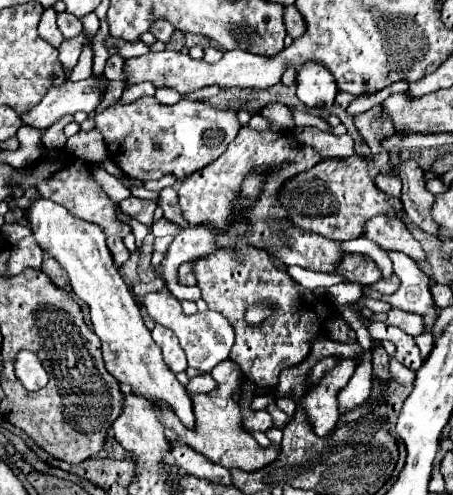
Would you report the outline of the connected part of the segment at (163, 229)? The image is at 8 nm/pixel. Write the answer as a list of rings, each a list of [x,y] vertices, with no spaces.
[[[161,218],[161,220],[153,222],[151,232],[153,232],[155,236],[167,236],[167,234],[177,236],[177,234],[181,232],[181,226],[177,226],[175,222],[171,222],[171,220],[167,220],[167,218]]]

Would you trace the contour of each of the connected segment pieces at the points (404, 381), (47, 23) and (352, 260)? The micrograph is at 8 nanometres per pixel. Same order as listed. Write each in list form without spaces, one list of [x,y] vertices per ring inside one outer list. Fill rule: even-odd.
[[[390,358],[389,371],[391,374],[391,382],[401,385],[413,385],[416,372],[408,369],[394,358]]]
[[[53,8],[43,10],[43,14],[41,14],[41,24],[39,24],[39,36],[41,36],[43,40],[51,42],[51,46],[57,48],[57,46],[63,42],[63,36],[61,36],[61,32],[59,32],[59,28],[57,28],[55,16],[57,16],[57,12],[55,12]]]
[[[347,254],[335,266],[335,272],[341,274],[349,282],[361,282],[365,286],[381,280],[381,270],[377,268],[377,264],[369,256],[363,256],[363,254]]]

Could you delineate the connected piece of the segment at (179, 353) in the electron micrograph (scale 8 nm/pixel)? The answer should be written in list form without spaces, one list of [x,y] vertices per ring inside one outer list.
[[[155,324],[153,328],[153,340],[159,344],[159,348],[163,350],[163,360],[165,364],[171,368],[171,372],[179,374],[179,372],[185,372],[187,370],[187,360],[185,360],[185,352],[183,348],[179,346],[177,338],[175,336],[165,336],[167,328],[165,326],[159,326]]]

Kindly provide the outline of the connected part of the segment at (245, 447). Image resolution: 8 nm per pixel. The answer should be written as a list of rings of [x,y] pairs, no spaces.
[[[225,360],[219,366],[215,366],[210,372],[212,378],[217,382],[217,388],[211,394],[191,394],[191,402],[193,402],[193,412],[195,412],[195,428],[187,428],[181,424],[181,420],[173,414],[171,406],[159,402],[155,404],[161,412],[161,422],[165,428],[173,430],[177,434],[177,438],[181,442],[185,442],[187,446],[191,446],[195,452],[203,454],[205,458],[209,458],[215,464],[221,464],[225,468],[241,468],[247,472],[259,470],[267,464],[271,464],[277,454],[279,448],[277,446],[269,446],[263,448],[257,444],[257,440],[247,434],[241,426],[241,414],[239,414],[239,406],[233,400],[233,392],[241,386],[243,382],[243,372],[239,370],[239,364]]]

